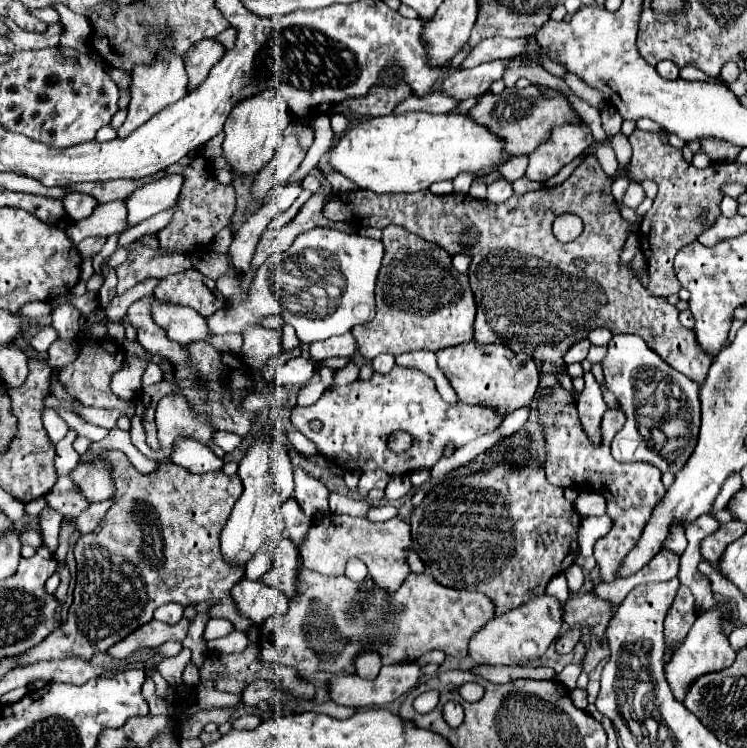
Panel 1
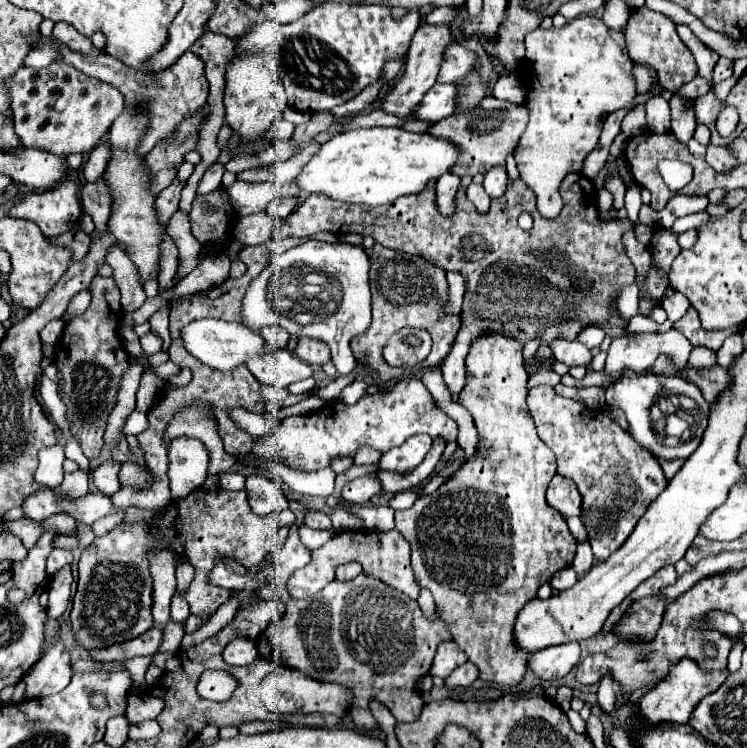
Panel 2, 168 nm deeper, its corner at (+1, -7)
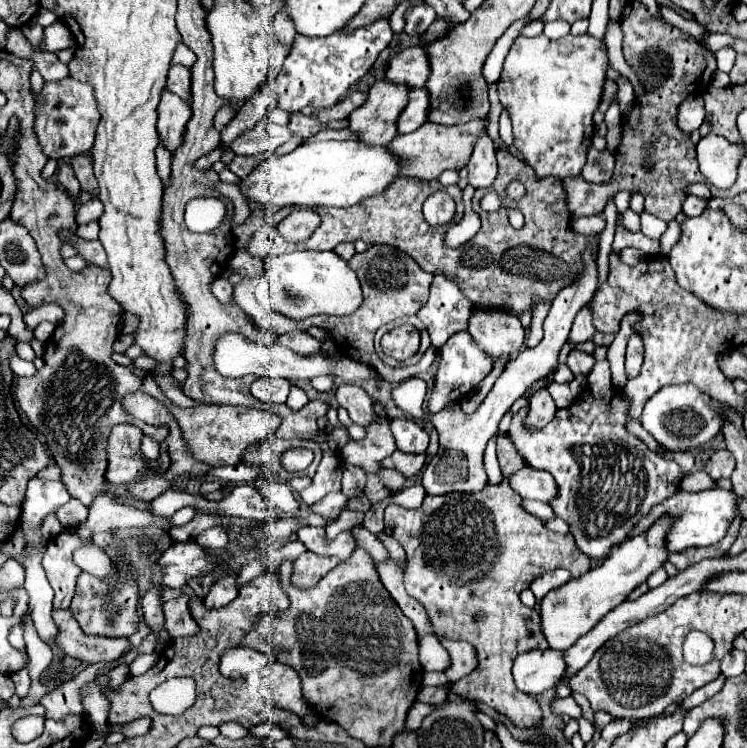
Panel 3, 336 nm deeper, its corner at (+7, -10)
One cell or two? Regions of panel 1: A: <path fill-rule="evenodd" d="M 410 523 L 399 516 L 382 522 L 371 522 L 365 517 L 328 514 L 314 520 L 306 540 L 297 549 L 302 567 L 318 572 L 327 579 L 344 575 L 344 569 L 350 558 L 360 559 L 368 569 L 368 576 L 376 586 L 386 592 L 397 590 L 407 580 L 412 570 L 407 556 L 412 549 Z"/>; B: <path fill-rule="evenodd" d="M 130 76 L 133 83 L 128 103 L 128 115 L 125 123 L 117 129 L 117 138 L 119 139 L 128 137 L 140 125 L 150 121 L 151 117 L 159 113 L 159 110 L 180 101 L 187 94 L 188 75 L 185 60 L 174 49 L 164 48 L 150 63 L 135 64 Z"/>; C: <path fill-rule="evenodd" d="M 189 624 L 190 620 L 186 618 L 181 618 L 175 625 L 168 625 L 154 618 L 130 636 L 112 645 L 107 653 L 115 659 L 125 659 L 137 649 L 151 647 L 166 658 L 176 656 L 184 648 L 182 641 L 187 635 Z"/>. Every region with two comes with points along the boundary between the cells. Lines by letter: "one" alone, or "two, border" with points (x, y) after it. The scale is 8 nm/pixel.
A: one
B: one
C: two, border (181, 642), (166, 640), (154, 648)

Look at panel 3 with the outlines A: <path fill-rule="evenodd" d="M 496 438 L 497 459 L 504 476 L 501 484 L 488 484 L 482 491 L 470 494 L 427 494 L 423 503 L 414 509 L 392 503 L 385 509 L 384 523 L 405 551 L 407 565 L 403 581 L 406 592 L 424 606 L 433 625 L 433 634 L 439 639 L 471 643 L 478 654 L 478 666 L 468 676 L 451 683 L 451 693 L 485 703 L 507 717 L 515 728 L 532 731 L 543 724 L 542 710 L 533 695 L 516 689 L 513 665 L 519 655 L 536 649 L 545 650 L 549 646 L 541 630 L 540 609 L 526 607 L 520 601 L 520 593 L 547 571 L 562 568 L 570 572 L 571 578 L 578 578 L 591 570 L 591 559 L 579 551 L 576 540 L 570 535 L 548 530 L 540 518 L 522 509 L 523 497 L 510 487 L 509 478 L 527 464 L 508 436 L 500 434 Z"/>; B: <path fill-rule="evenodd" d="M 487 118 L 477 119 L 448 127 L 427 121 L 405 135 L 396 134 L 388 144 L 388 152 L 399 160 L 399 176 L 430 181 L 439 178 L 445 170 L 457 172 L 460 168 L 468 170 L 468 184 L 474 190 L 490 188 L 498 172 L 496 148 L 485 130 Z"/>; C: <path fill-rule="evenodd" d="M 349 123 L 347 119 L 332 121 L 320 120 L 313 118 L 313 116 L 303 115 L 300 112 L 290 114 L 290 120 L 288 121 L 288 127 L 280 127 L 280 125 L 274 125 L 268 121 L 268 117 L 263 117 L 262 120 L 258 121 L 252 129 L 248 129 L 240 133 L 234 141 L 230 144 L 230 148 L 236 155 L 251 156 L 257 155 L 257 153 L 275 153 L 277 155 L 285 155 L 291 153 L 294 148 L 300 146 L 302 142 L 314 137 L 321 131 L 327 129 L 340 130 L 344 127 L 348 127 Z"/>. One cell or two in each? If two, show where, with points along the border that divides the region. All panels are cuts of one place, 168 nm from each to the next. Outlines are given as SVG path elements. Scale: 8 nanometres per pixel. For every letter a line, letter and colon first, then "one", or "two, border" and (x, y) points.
A: one
B: two, border (484, 132), (475, 141), (466, 166)
C: two, border (288, 126), (290, 137), (274, 152)

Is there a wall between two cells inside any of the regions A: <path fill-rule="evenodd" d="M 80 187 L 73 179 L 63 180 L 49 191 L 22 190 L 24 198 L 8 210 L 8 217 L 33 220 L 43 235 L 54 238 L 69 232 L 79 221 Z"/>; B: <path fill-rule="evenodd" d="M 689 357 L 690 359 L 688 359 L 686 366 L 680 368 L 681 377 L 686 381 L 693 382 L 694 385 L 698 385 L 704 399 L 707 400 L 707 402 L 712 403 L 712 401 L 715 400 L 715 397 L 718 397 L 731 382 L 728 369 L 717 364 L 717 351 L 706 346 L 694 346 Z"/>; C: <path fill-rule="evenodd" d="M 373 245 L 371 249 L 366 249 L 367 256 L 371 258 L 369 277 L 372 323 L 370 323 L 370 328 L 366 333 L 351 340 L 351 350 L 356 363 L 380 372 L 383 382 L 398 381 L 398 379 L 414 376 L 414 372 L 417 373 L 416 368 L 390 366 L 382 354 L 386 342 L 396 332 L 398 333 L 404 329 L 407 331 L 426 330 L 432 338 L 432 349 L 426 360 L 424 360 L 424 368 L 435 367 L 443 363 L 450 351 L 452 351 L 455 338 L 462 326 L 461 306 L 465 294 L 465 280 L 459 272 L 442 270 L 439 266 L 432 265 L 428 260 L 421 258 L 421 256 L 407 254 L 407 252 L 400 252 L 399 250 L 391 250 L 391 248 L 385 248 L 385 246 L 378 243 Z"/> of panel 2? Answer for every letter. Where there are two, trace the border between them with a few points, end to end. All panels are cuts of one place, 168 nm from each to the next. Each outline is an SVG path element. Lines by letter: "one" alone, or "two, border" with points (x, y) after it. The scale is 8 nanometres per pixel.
A: one
B: two, border (687, 364), (689, 363), (697, 369), (716, 364)
C: two, border (447, 271), (446, 282), (449, 300), (441, 309), (445, 314), (460, 315)

